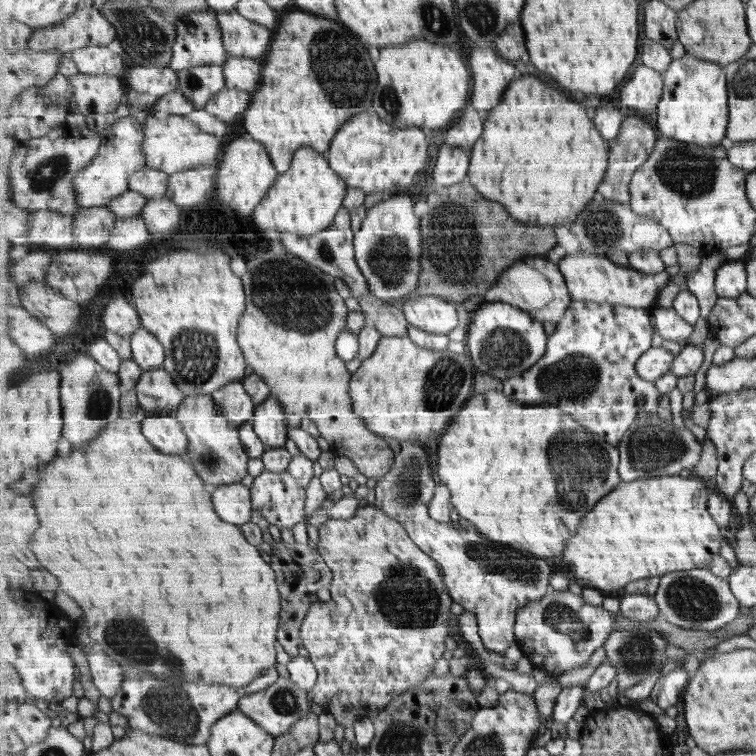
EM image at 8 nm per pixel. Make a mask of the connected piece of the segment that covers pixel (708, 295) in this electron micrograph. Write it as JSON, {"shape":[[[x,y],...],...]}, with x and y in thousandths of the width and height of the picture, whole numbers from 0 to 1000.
{"shape":[[[955,332],[930,340],[930,349],[922,360],[909,365],[910,382],[922,392],[926,399],[929,419],[937,422],[947,405],[950,389],[947,388],[946,370],[948,357],[962,345]]]}

